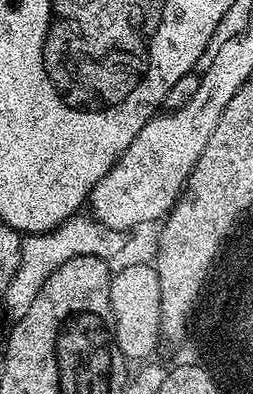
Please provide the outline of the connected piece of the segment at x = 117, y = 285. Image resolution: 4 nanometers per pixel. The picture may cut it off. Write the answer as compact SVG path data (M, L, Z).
M127 264L112 273L111 310L113 311L113 333L119 350L126 361L145 362L157 348L161 335L161 295L157 269L151 264Z

